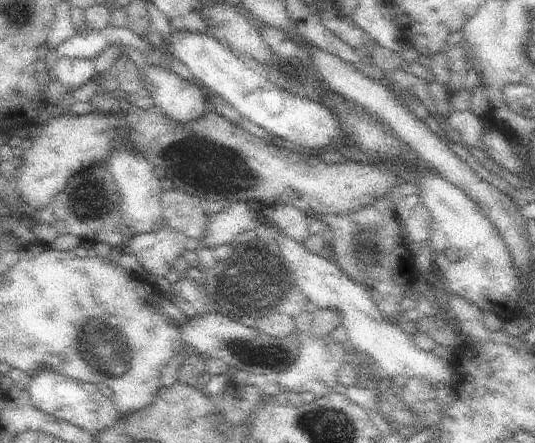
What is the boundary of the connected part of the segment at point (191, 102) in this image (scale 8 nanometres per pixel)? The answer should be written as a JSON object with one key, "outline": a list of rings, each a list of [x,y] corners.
{"outline":[[[144,65],[142,83],[152,95],[154,107],[164,111],[164,115],[176,123],[196,121],[210,109],[210,103],[200,93],[198,83],[186,81],[172,71]]]}

